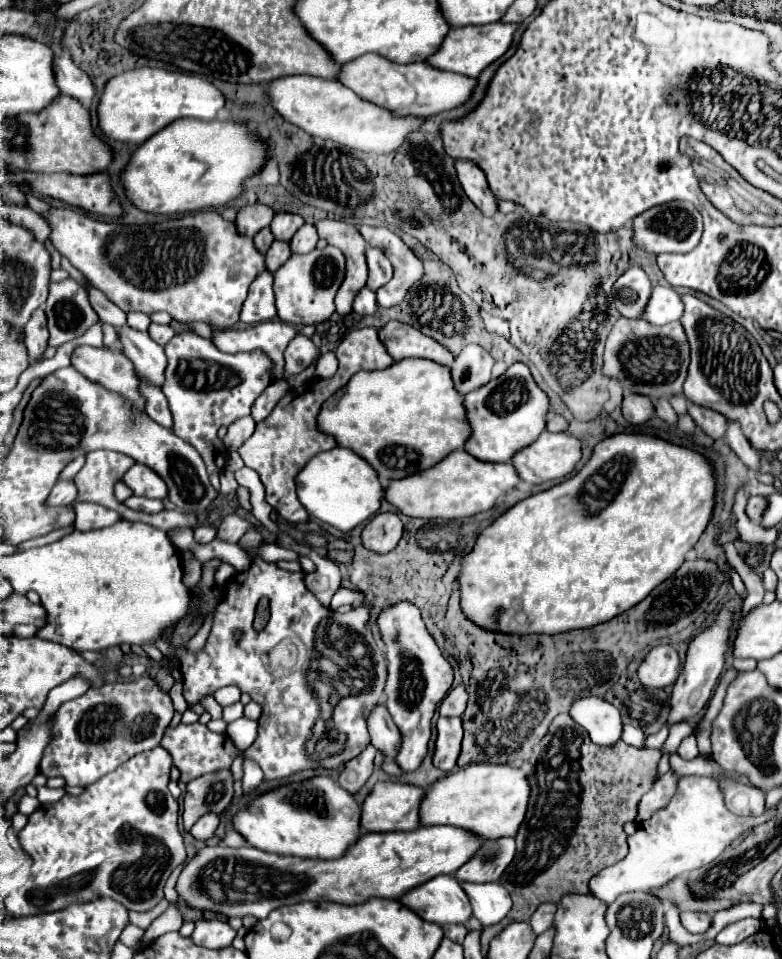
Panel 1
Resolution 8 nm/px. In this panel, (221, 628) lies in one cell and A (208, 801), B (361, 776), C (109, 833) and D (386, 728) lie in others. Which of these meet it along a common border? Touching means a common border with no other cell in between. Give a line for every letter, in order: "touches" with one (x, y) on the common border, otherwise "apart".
A: touches (208, 772)
B: touches (354, 756)
C: touches (168, 752)
D: touches (366, 720)

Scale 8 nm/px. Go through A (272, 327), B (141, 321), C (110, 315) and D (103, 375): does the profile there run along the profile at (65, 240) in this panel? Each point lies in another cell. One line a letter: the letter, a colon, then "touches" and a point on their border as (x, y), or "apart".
A: touches (226, 328)
B: touches (139, 311)
C: touches (106, 296)
D: apart

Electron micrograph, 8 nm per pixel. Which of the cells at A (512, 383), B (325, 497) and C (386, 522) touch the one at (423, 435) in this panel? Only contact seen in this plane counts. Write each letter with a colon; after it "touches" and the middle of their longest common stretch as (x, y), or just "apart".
A: touches (467, 420)
B: touches (365, 460)
C: apart

